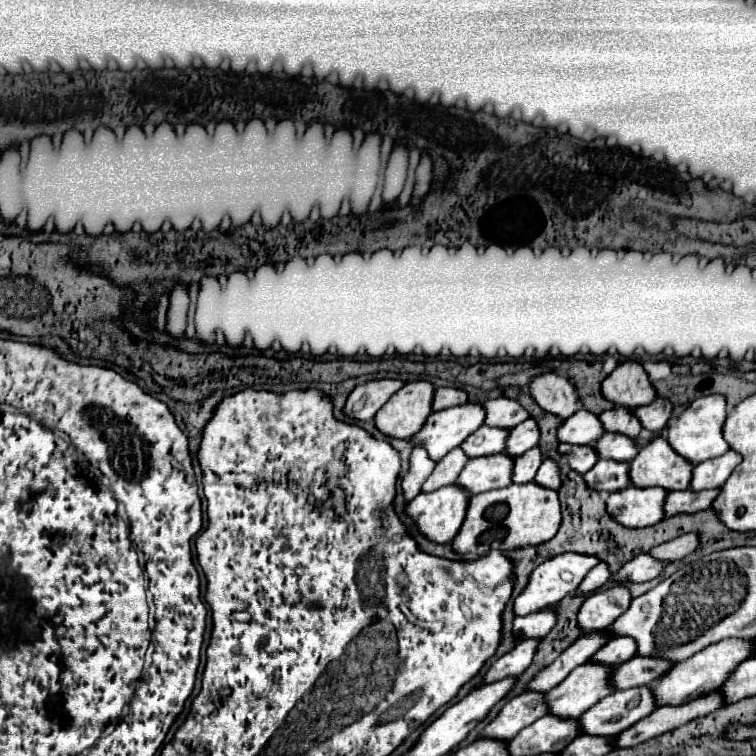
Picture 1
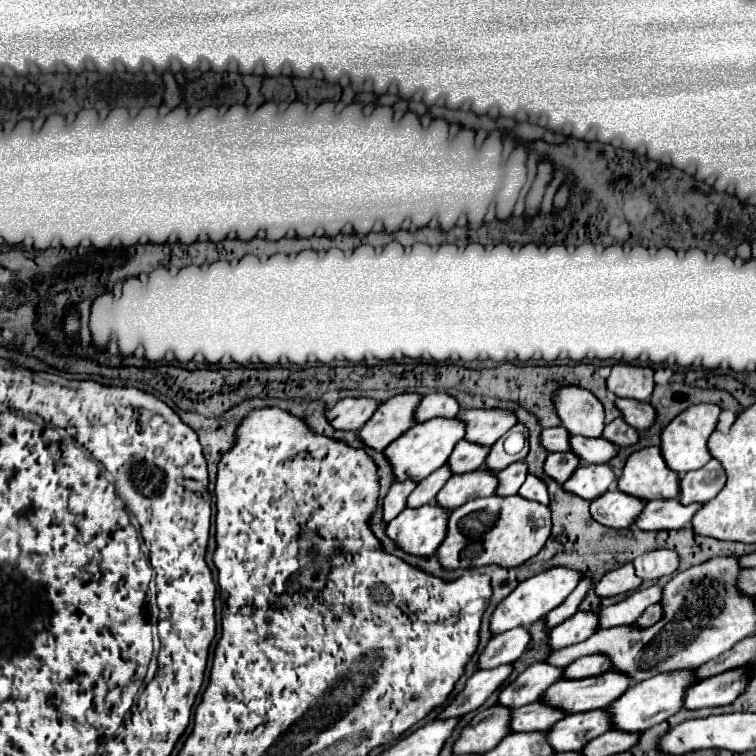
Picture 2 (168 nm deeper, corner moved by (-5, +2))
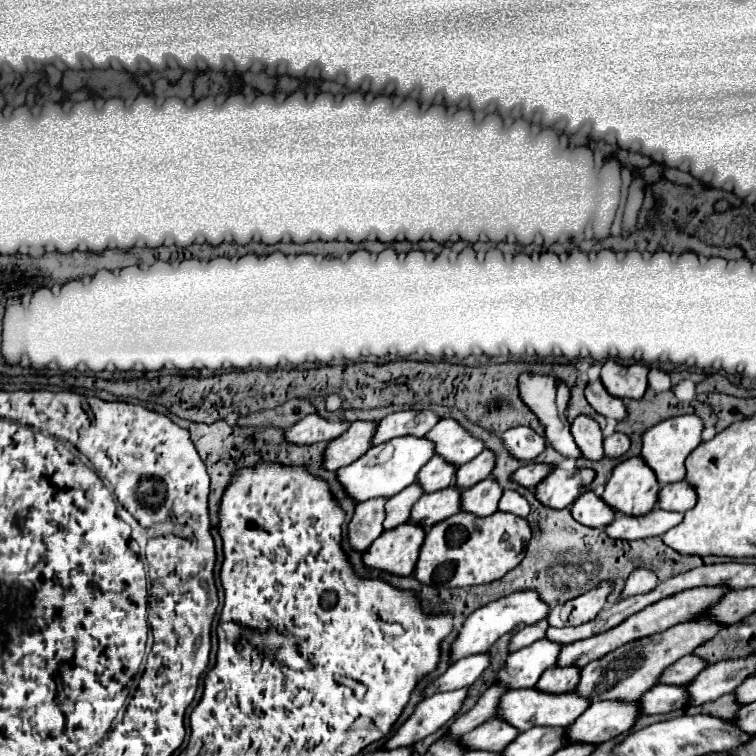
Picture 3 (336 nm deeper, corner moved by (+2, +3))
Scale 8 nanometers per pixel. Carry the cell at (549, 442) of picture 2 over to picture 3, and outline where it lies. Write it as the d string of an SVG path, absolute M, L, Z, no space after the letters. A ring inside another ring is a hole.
M518 426L518 428L506 430L500 436L506 442L506 448L510 450L510 454L514 458L518 458L518 460L538 458L544 452L544 448L546 448L544 436L540 436L538 432L532 432L532 428Z

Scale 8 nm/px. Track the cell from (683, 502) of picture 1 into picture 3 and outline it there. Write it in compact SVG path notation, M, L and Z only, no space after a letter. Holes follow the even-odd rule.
M654 508L652 512L644 516L620 516L616 514L616 520L606 526L606 534L610 538L620 540L640 540L648 536L662 536L670 528L682 522L680 512L664 512L662 508Z

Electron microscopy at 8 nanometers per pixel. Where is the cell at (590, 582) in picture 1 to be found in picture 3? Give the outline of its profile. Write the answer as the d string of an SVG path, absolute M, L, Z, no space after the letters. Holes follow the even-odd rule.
M546 618L540 620L540 624L532 624L532 626L524 626L520 632L514 634L514 638L510 640L510 652L516 652L524 646L530 646L534 640L544 638L544 632L548 630L548 622Z

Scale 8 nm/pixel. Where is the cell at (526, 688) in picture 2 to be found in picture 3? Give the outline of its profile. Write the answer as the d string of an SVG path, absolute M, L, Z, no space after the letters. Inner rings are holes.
M492 684L476 702L476 706L472 710L468 710L466 714L462 714L458 720L454 720L454 724L450 726L450 734L452 736L464 736L468 734L472 728L480 726L482 722L490 720L496 716L498 708L500 708L500 696L508 692L508 688L502 688L502 684Z

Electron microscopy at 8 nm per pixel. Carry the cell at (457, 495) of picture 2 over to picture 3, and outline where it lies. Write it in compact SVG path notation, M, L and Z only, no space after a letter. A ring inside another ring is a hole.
M454 484L440 490L440 492L430 492L424 494L412 508L412 516L410 522L420 524L424 528L434 526L436 522L456 514L460 510L460 488L456 488Z

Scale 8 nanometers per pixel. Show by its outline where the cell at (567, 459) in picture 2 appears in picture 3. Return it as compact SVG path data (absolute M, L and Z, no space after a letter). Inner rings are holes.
M540 462L540 464L526 464L526 466L522 466L522 468L518 468L514 474L512 474L512 478L518 482L518 484L522 484L522 486L526 486L526 488L534 488L540 480L544 480L546 476L548 476L548 472L552 472L554 470L554 466L552 464L544 464L544 462Z

